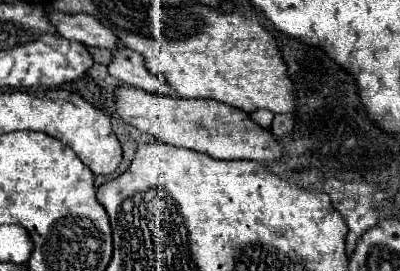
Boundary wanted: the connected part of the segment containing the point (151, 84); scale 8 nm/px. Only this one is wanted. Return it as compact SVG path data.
M118 48L114 50L114 60L110 64L110 74L120 80L126 86L140 88L150 94L158 96L172 96L172 88L168 82L164 82L164 76L154 76L146 66L144 66L144 56L126 48L126 58L124 50Z

